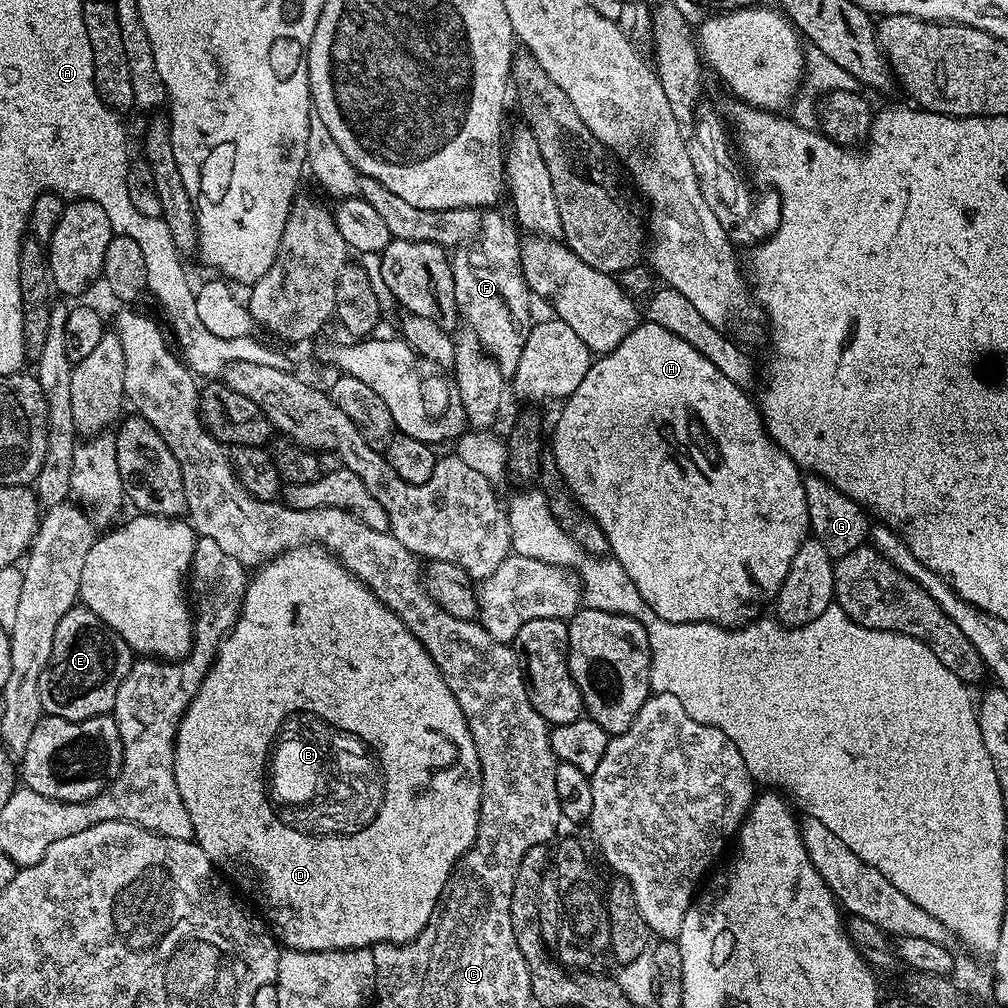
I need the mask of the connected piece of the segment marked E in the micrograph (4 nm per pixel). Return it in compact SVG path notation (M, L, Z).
M83 606L71 608L66 614L62 614L62 622L58 622L58 630L54 630L54 650L50 650L50 662L38 686L45 713L67 720L109 715L118 698L118 686L122 686L133 663L134 653L128 643L112 628L107 628L102 618L98 618L98 614Z

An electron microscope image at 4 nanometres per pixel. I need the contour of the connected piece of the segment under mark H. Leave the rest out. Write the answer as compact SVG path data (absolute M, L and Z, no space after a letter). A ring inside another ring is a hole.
M641 322L630 334L626 334L626 338L622 338L622 342L618 342L618 346L614 350L603 353L599 358L593 359L586 374L578 388L572 394L567 396L563 401L564 409L560 412L560 417L556 420L556 429L552 432L552 444L550 451L554 454L554 458L558 462L558 470L562 474L562 478L566 482L566 486L574 494L574 498L583 506L594 518L594 522L598 522L598 526L602 526L602 530L608 539L608 547L612 559L617 560L622 566L622 570L626 570L626 574L630 574L630 582L634 582L634 586L638 590L640 597L646 602L646 606L650 606L650 610L654 610L654 614L658 614L658 618L666 618L666 622L671 624L681 624L682 622L708 622L709 624L717 624L723 628L743 628L745 624L752 623L761 615L760 612L764 607L771 605L776 599L778 590L782 586L782 582L786 578L786 570L790 570L790 562L794 562L794 554L798 548L802 546L805 537L809 535L809 524L807 514L806 490L804 489L804 476L802 469L798 467L782 451L768 436L768 429L764 426L764 417L758 407L757 401L748 397L749 393L745 389L739 388L734 382L729 380L718 370L714 363L698 352L690 343L683 341L677 334L672 334L670 330L663 329L662 326L649 322Z

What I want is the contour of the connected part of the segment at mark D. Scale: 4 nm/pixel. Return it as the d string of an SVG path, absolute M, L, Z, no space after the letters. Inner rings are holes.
M319 544L292 548L268 563L259 565L251 573L248 589L244 591L240 617L233 624L232 631L220 641L212 669L206 674L198 694L180 720L176 746L172 750L172 773L178 794L190 814L194 843L203 850L206 858L210 858L214 867L255 905L259 915L270 925L277 941L293 952L350 952L353 948L371 948L373 944L408 944L418 938L426 922L430 922L430 914L434 914L438 893L452 877L452 871L460 859L472 849L478 834L482 770L460 700L454 698L434 658L426 654L422 642L410 634L402 618L398 618L398 614L385 606L368 589L367 584L346 570L344 564ZM272 728L352 728L352 732L348 732L348 744L336 744L336 748L344 748L344 752L348 752L348 760L344 760L340 776L332 776L332 780L336 780L336 792L332 792L332 796L340 796L340 788L356 792L352 828L348 828L344 836L303 836L288 832L288 828L284 828L284 824L272 816Z

